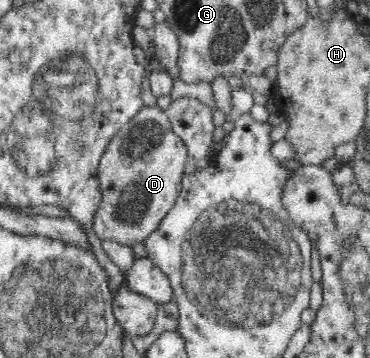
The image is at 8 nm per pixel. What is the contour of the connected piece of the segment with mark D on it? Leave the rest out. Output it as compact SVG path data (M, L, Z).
M156 104L141 107L111 138L101 156L99 180L103 201L92 220L95 235L100 240L127 246L144 244L175 206L182 178L189 169L188 149L172 130L166 112Z

